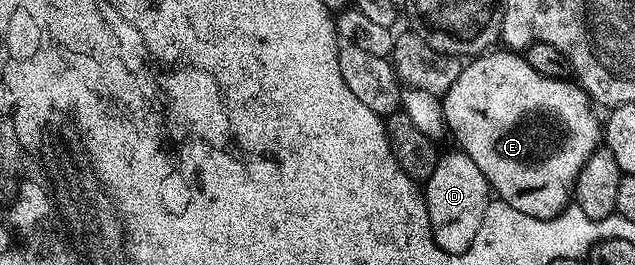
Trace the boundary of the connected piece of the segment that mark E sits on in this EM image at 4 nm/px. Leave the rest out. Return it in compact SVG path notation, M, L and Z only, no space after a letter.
M495 48L490 52L472 57L464 65L461 76L457 76L457 80L453 80L453 88L449 88L449 92L442 95L447 128L450 137L452 139L455 137L459 141L458 149L467 154L469 160L473 160L473 164L477 164L477 168L481 168L481 176L485 176L485 180L497 195L498 201L517 208L517 212L525 212L525 216L556 218L558 214L562 214L572 201L575 181L585 164L585 160L589 160L591 153L600 149L601 146L601 118L595 115L596 107L593 105L592 98L589 97L587 91L583 89L578 81L570 80L571 82L566 82L566 80L567 78L563 76L551 77L537 72L537 69L526 62L522 53L512 52L506 48Z

